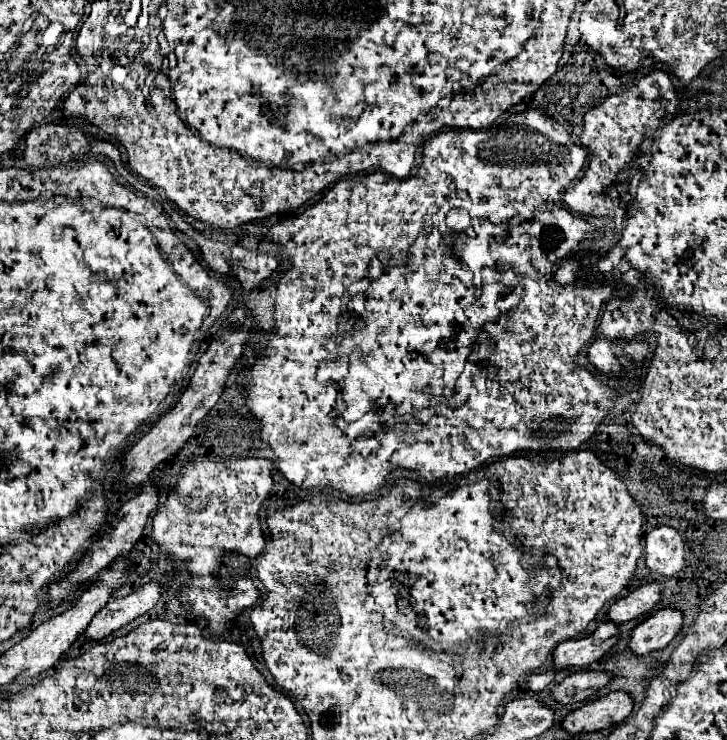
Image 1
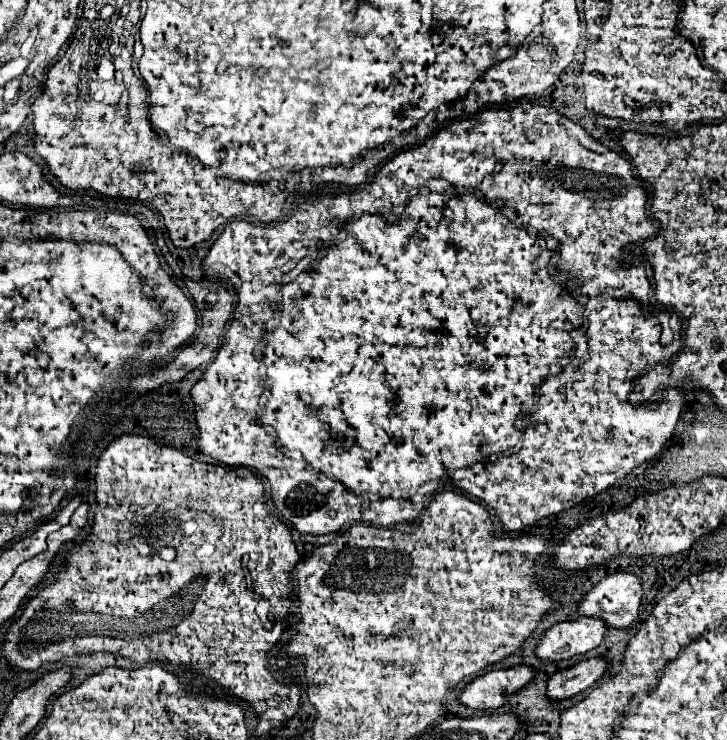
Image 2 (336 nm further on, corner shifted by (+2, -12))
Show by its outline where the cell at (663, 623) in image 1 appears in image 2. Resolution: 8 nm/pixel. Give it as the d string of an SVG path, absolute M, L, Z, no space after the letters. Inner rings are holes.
M589 658L579 662L573 668L555 672L545 688L545 696L551 702L573 698L579 692L585 692L589 686L593 686L605 672L607 662L603 658Z

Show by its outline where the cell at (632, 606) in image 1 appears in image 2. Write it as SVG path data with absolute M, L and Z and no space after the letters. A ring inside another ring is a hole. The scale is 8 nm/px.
M599 618L559 622L541 636L539 644L535 646L535 656L541 662L559 662L585 654L601 644L605 632L605 622Z

